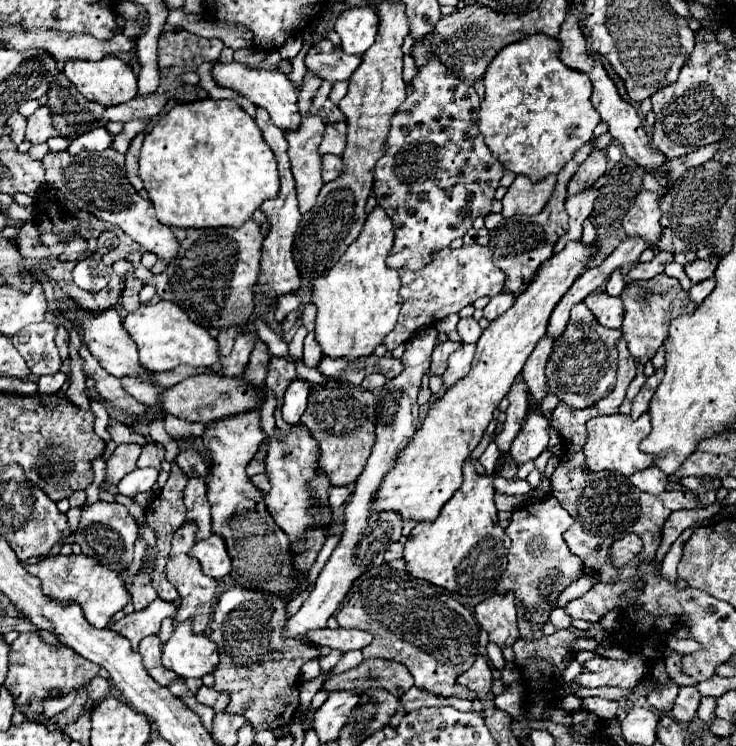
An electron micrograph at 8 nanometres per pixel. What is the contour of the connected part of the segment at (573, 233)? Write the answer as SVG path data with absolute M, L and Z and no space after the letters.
M592 186L592 188L586 188L586 192L580 192L576 196L568 196L566 200L566 212L570 216L570 228L568 232L564 234L562 240L558 240L556 244L556 252L560 252L564 248L566 242L570 240L580 240L582 236L582 222L588 218L588 214L592 212L594 208L594 200L598 196L598 190Z

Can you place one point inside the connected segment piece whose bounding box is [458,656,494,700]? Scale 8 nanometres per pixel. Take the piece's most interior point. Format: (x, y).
(478, 678)

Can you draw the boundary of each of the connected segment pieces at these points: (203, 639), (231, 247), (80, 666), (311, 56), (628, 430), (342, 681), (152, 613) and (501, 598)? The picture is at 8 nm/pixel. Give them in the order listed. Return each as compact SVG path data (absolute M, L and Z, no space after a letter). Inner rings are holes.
M192 620L180 622L174 628L172 638L164 644L162 650L162 664L170 670L174 670L178 676L182 678L202 678L208 672L214 672L216 664L218 664L218 650L216 644L206 636L206 634L194 634L192 632Z
M254 218L240 228L190 228L186 230L180 260L172 262L162 276L154 276L156 294L178 304L200 326L242 326L254 312L252 286L260 272L262 242L260 224Z
M30 632L30 634L20 634L12 644L10 644L10 664L8 664L8 676L6 676L6 682L4 686L12 692L14 700L16 700L16 706L30 718L30 720L40 720L40 722L48 722L48 726L58 726L58 728L64 728L66 724L74 722L78 718L78 714L82 712L86 700L88 700L88 694L84 690L84 686L88 684L90 678L94 678L98 674L98 668L96 664L92 664L90 660L84 660L80 654L64 654L64 650L68 652L68 648L58 648L58 646L52 646L52 644L46 644L38 634ZM72 688L78 688L80 694L76 698L76 702L60 712L58 716L54 716L52 720L46 720L40 716L42 712L42 700L46 700L48 696L56 696L58 692L66 694L70 692Z
M328 40L314 44L306 54L306 66L324 80L348 80L358 68L362 56L348 56L342 50L334 48Z
M610 414L610 416L596 416L588 422L588 442L584 444L586 454L586 468L590 472L600 470L616 470L624 476L632 476L636 470L644 470L654 464L654 456L640 452L640 442L650 432L650 414L642 414L638 420L632 420L624 414Z
M368 658L362 660L360 666L342 672L338 676L332 676L324 682L324 688L328 692L332 690L366 690L366 688L386 688L390 694L400 696L408 688L414 686L412 674L404 664L394 660L382 660L382 658Z
M156 598L144 610L126 614L122 620L110 624L110 628L128 638L132 642L132 648L138 650L138 642L150 634L158 634L162 620L174 618L176 612L178 612L176 602L166 602L162 598Z
M512 592L494 594L474 608L476 620L498 646L510 646L520 634L516 626L516 610Z

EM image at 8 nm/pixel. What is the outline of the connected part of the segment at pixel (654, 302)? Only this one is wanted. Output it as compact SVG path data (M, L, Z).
M658 274L650 280L640 280L640 282L630 282L626 284L622 292L622 302L624 302L624 322L622 322L622 336L628 342L630 354L646 364L656 350L662 346L662 342L668 338L668 328L670 322L690 310L694 310L694 304L690 308L690 298L688 294L680 288L676 278L670 278L666 274Z

